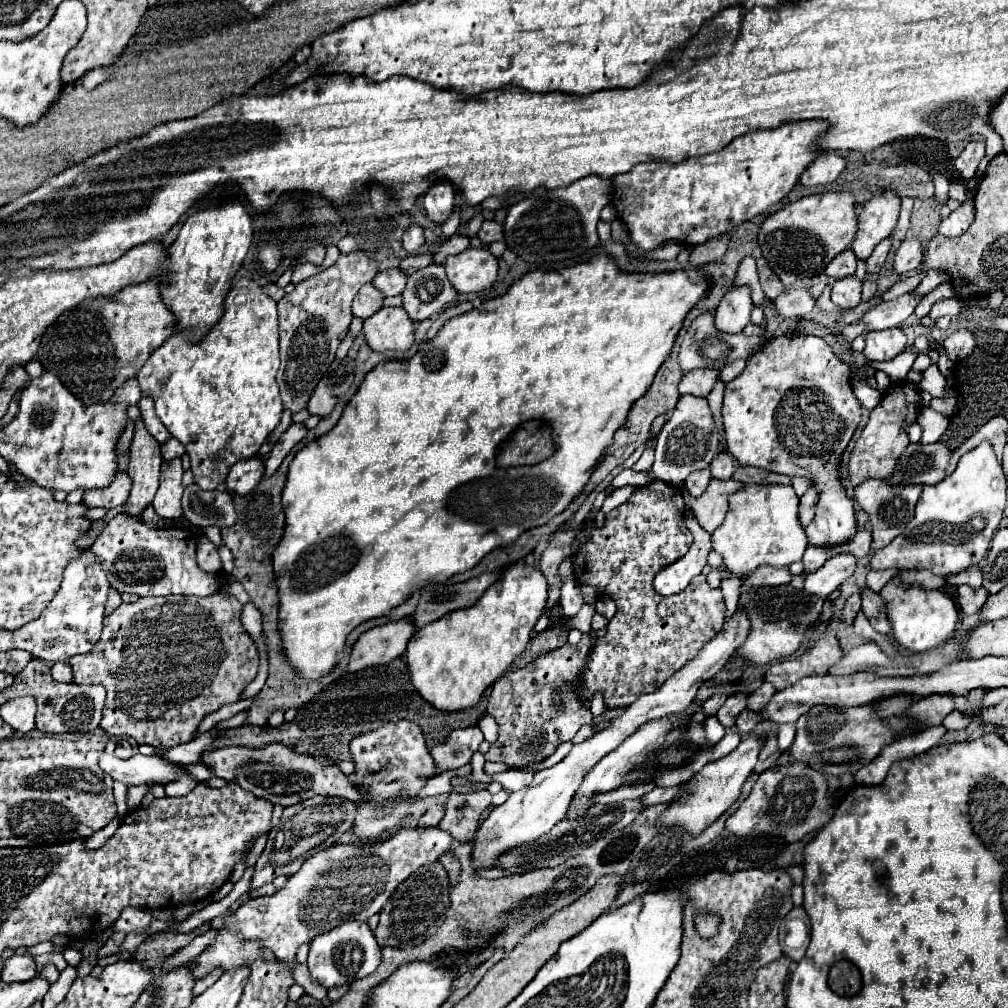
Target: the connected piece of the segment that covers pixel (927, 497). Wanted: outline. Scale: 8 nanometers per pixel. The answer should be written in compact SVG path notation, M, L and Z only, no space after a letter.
M984 441L976 449L960 457L960 463L952 475L944 477L936 485L928 485L922 489L920 501L916 505L916 515L906 525L904 533L898 535L886 547L874 551L868 569L930 569L934 575L940 575L944 579L962 573L986 559L990 541L1000 525L1004 507L1006 479L1002 473L1002 465L994 455L992 445Z

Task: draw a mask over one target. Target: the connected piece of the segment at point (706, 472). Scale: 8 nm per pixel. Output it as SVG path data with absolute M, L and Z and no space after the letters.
M702 469L702 471L694 471L694 473L690 473L688 475L688 479L684 481L684 485L686 485L686 489L688 489L688 493L692 495L692 497L698 497L698 495L702 495L704 491L706 491L706 487L708 487L708 483L710 483L710 469Z

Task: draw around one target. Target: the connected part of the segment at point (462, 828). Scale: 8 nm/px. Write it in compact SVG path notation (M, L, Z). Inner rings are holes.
M488 789L458 793L450 791L446 801L446 813L440 821L440 829L448 831L458 843L470 843L474 839L474 831L478 829L480 815L492 805L492 795Z

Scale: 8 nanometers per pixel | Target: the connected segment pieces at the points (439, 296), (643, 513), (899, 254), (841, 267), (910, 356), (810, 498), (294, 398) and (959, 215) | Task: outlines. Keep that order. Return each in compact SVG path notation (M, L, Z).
M428 265L422 271L416 271L408 277L404 289L404 309L414 321L430 319L434 313L440 313L448 303L456 299L456 289L448 281L442 265Z
M660 479L650 481L644 487L636 487L632 497L620 505L618 509L610 511L606 515L606 523L602 529L594 527L590 537L584 541L582 549L572 553L570 543L574 541L578 527L574 531L558 531L554 541L546 547L546 551L540 557L540 571L544 573L548 581L548 607L558 603L560 599L560 581L558 581L558 565L564 557L572 555L574 561L574 575L578 583L586 583L596 587L600 595L610 595L616 601L616 615L608 623L606 637L598 639L594 643L594 651L590 653L586 671L584 671L584 691L582 697L590 699L594 691L604 693L604 701L608 707L622 707L634 703L640 695L654 693L666 679L670 679L676 671L680 671L698 651L710 643L716 633L724 625L725 600L720 589L712 589L706 583L706 577L700 575L700 579L694 579L682 593L672 597L660 597L652 589L652 577L660 567L670 565L678 557L686 553L686 549L692 543L692 533L688 531L684 523L684 499L678 487L664 483Z
M904 239L900 249L894 255L894 271L898 275L916 269L922 261L922 245L916 239Z
M846 249L834 257L834 261L824 269L824 275L828 279L842 279L854 275L854 271L856 271L856 255L850 249Z
M905 350L890 361L868 362L865 364L865 367L884 371L889 377L891 377L892 382L898 379L903 381L911 370L915 359L915 353Z
M810 487L810 489L800 497L800 521L802 521L804 527L814 519L818 501L820 501L820 493L818 493L814 487Z
M354 251L350 255L340 255L340 259L332 267L300 281L298 285L294 285L292 293L286 293L278 301L282 365L278 369L276 381L284 409L298 413L306 407L310 395L314 393L314 387L318 385L318 379L322 379L322 375L334 361L336 349L346 335L346 329L352 321L350 303L354 295L364 283L372 281L376 273L378 263L364 251Z
M968 199L968 203L962 203L960 209L952 211L946 219L942 219L938 233L952 239L952 237L960 237L972 223L974 219L974 203L972 199Z

